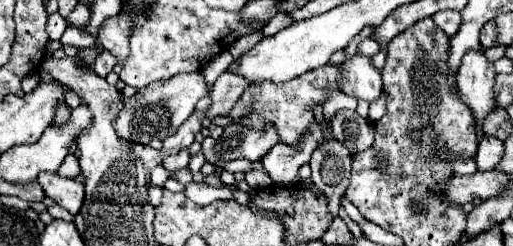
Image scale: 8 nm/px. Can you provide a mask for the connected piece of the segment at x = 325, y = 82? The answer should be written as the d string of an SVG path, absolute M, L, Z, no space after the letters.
M324 64L316 70L310 70L298 78L292 78L288 82L282 84L274 84L274 82L258 82L246 88L246 92L242 94L242 98L234 104L234 108L228 112L228 118L234 124L242 124L248 126L252 130L264 130L266 124L274 126L280 142L288 144L288 146L300 146L304 140L304 134L310 130L310 124L316 122L314 118L314 106L324 104L330 98L330 92L340 92L340 72L342 72L344 64Z

